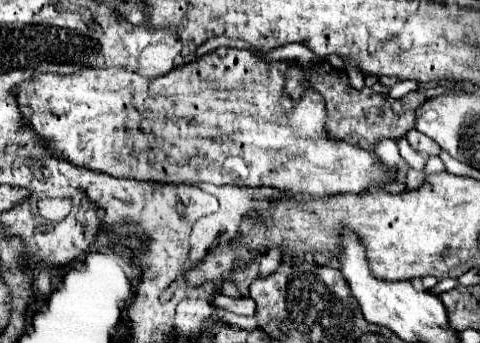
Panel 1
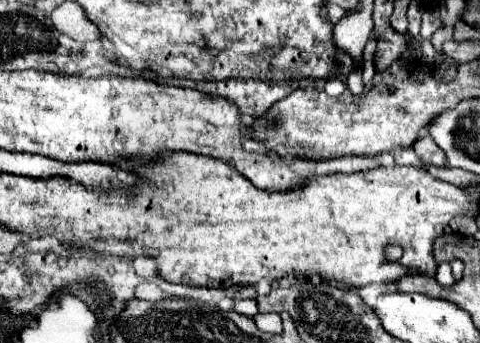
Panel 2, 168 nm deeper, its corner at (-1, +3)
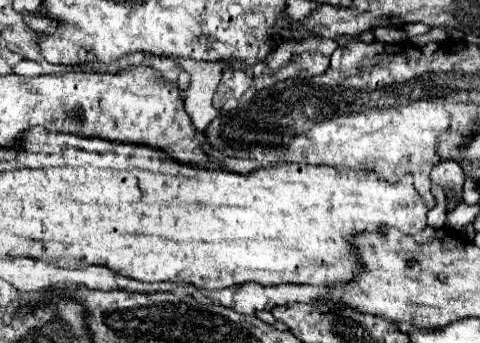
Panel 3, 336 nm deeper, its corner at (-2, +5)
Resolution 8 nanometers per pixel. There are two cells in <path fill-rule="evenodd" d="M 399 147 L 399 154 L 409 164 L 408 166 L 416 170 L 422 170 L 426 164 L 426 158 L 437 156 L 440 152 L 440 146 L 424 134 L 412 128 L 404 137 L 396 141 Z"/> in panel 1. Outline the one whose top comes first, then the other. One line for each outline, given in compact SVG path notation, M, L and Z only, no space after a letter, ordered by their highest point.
M415 127L409 130L409 132L405 134L405 137L410 146L412 146L416 152L419 152L420 155L423 155L425 158L437 156L441 150L436 141L426 136L423 132L416 130Z
M406 137L399 138L396 141L399 147L399 154L404 158L404 160L409 164L408 166L416 170L422 170L426 164L426 158L423 155L420 155L419 152L416 152L409 142L406 140Z

